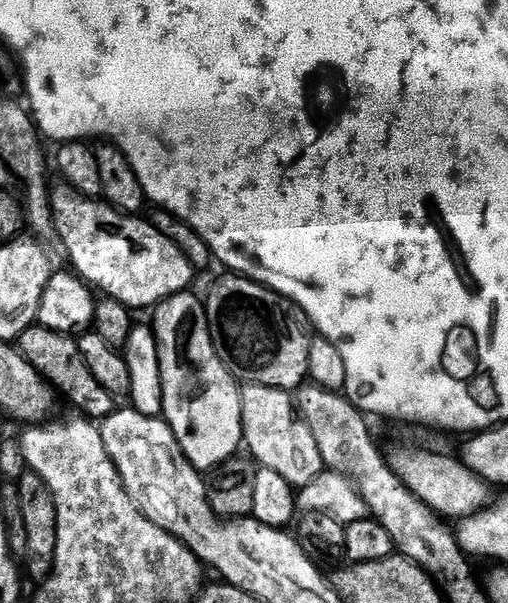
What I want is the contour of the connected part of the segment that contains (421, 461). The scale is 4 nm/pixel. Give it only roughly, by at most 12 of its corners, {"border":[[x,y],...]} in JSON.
{"border":[[408,447],[387,463],[440,517],[477,508],[481,482],[459,460]]}

